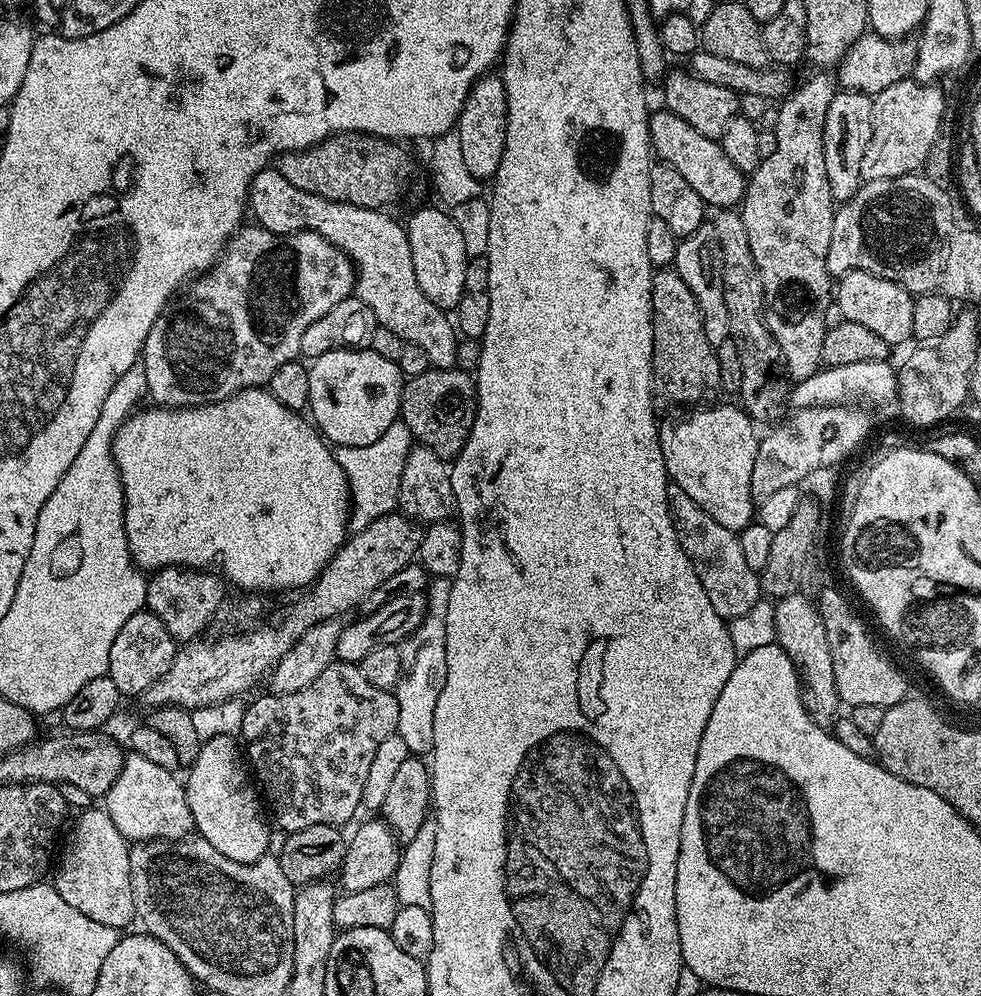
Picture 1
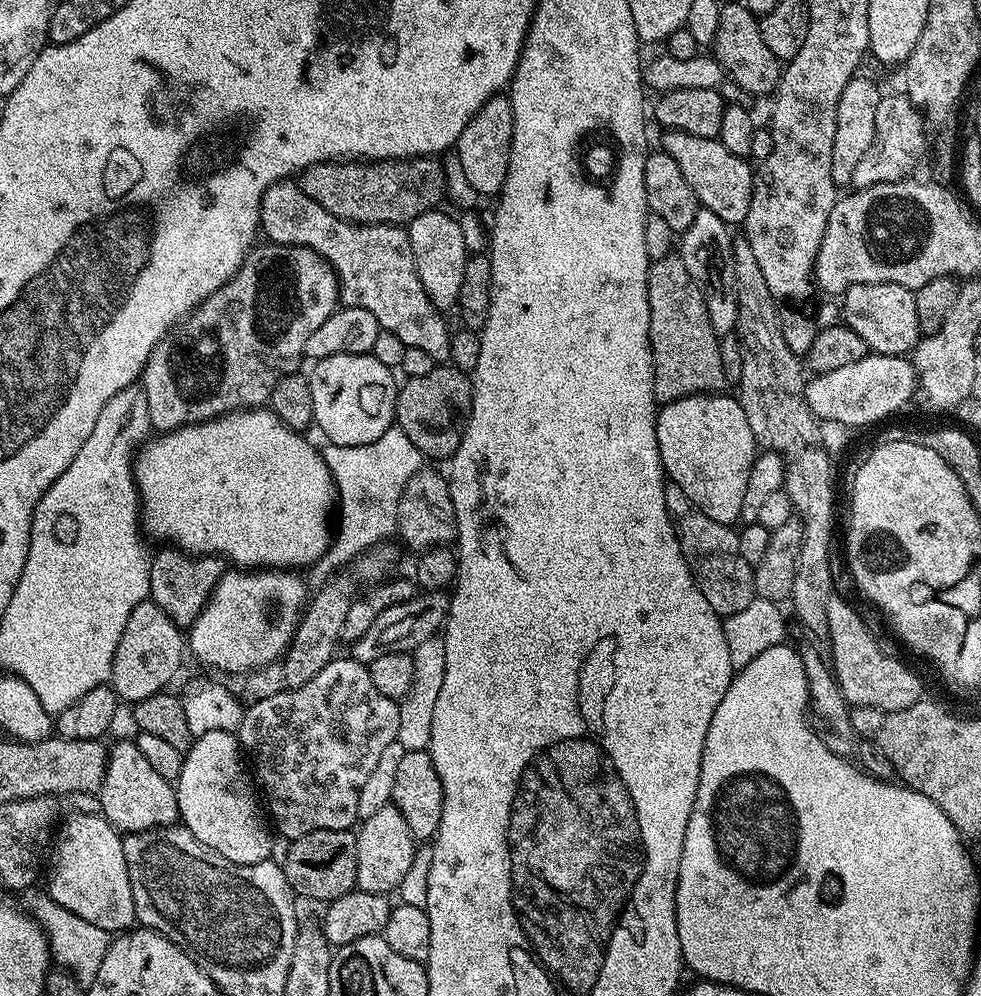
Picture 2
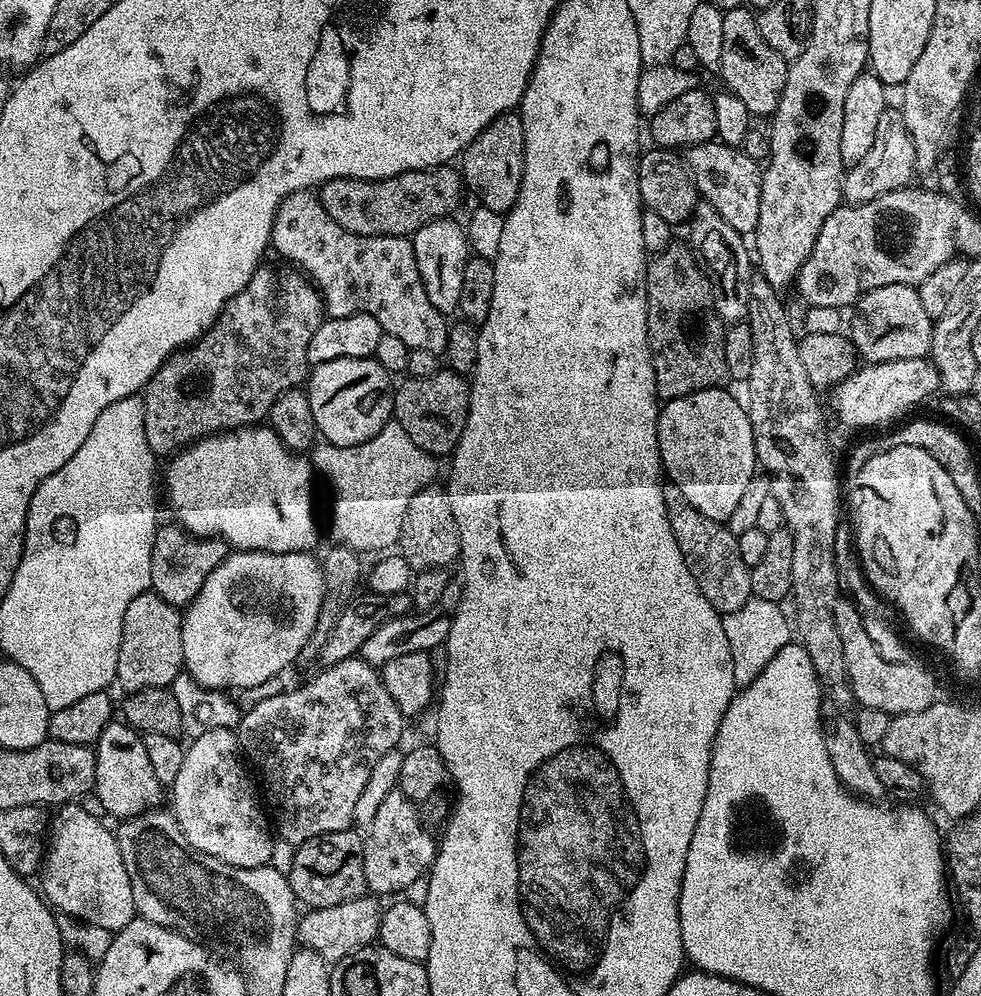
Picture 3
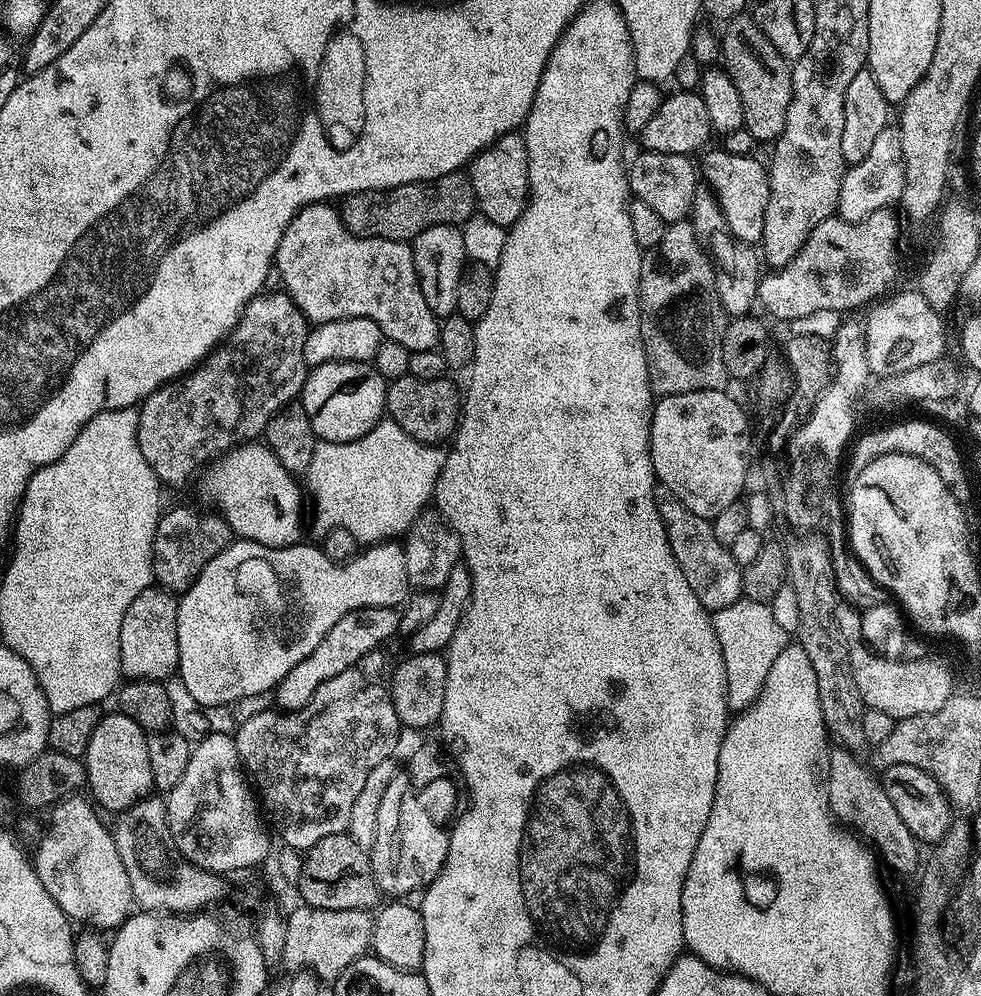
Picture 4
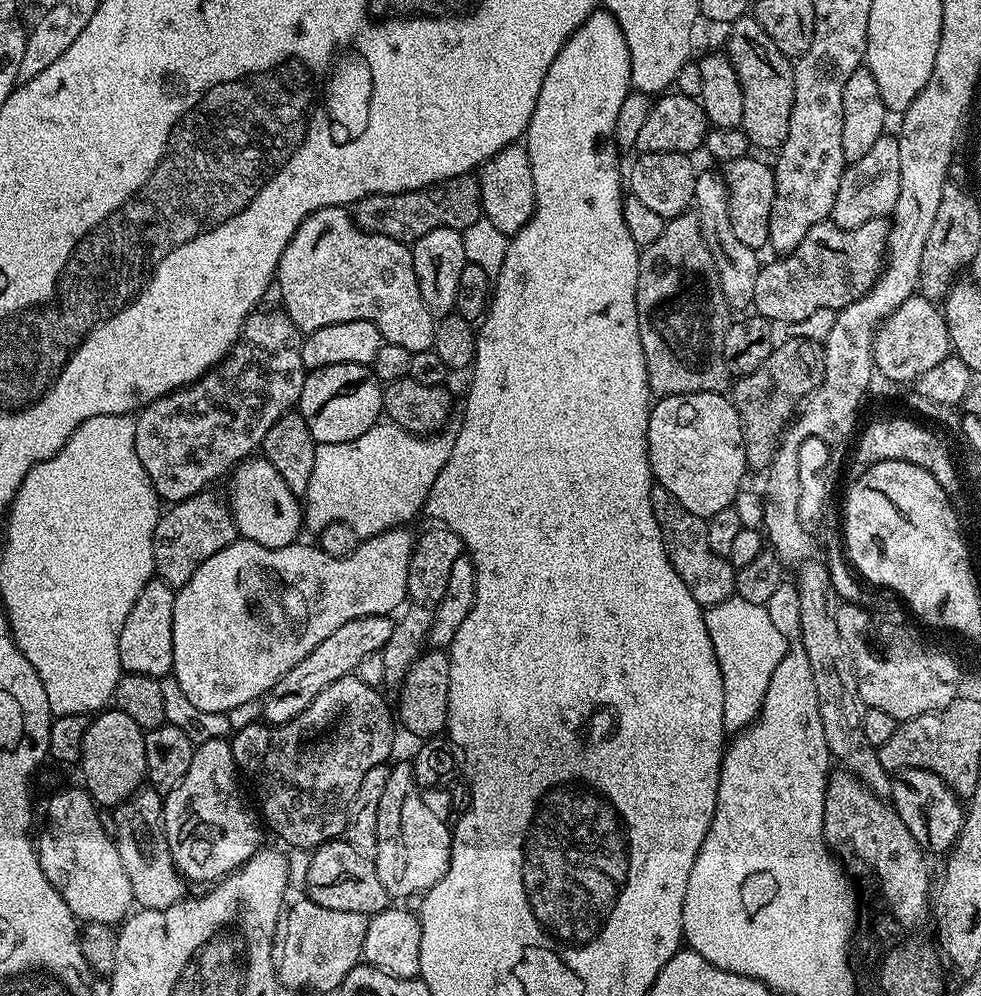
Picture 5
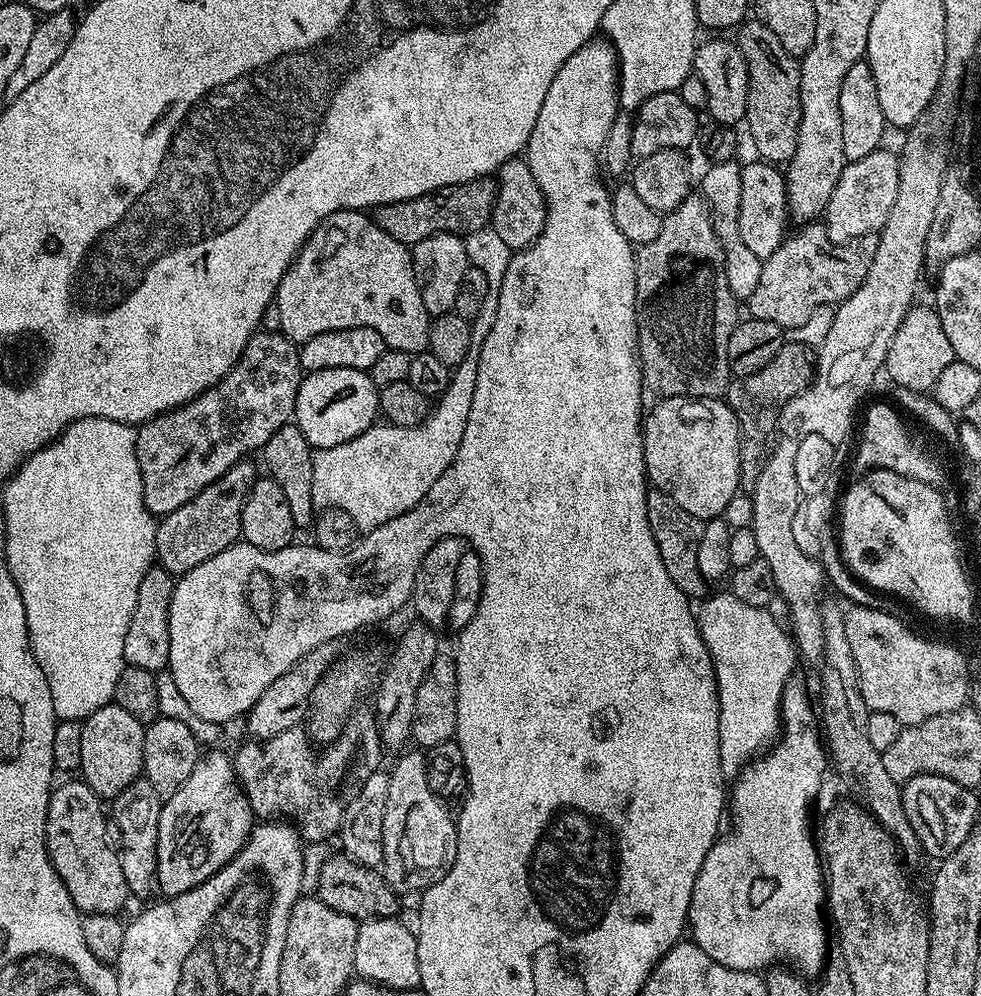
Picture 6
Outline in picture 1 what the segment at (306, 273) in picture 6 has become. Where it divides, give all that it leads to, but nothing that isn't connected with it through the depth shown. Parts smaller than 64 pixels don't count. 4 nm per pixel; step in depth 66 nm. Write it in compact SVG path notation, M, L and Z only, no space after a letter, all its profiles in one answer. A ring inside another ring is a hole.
M269 166L261 170L254 179L252 179L252 185L248 188L248 204L250 205L250 212L254 215L255 223L260 227L270 230L275 236L295 236L297 232L316 232L322 238L326 238L330 243L341 248L344 253L352 260L352 263L356 265L356 287L354 294L362 302L366 302L366 306L370 306L370 310L374 310L374 318L377 325L386 330L394 330L394 334L398 334L398 338L402 338L405 344L413 344L419 346L419 348L426 354L429 365L433 368L454 368L456 367L456 345L458 343L458 332L454 327L453 321L448 320L446 317L445 309L434 306L434 302L430 302L430 298L426 298L426 294L422 294L422 286L418 286L418 278L414 275L414 262L410 258L410 242L408 241L408 234L403 223L400 224L394 217L388 216L387 211L379 208L363 208L362 206L354 206L353 204L347 204L346 202L334 202L333 200L327 200L322 198L318 194L310 194L306 190L298 190L298 186L294 186L290 182L286 182L286 178L282 178L282 174L276 171L275 167Z

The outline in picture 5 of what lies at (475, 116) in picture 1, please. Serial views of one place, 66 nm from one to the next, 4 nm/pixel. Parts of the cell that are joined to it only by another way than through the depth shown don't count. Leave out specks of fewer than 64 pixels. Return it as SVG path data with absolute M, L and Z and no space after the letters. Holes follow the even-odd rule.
M520 142L507 144L502 150L498 150L498 154L480 165L478 179L482 194L482 216L494 222L494 226L498 226L504 236L515 236L518 230L522 230L522 226L526 226L526 222L532 217L532 211L536 209L534 174L527 147Z

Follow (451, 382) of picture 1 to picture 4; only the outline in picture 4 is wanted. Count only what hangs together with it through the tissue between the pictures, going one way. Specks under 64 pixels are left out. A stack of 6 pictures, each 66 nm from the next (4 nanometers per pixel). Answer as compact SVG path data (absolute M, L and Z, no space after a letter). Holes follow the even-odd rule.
M407 375L388 384L388 393L384 399L387 415L410 438L423 444L443 445L451 441L460 426L462 411L462 392L448 381L448 378L438 380L423 380Z

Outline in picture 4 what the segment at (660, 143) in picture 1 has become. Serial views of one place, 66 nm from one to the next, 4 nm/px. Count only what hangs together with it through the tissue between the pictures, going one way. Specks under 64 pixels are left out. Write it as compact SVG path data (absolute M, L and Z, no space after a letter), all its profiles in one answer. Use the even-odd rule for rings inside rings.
M723 150L707 152L699 157L701 160L698 160L698 172L703 183L715 194L718 206L732 231L732 237L742 244L759 245L762 222L766 222L766 202L770 198L767 167L763 163L760 165L755 155L739 156Z

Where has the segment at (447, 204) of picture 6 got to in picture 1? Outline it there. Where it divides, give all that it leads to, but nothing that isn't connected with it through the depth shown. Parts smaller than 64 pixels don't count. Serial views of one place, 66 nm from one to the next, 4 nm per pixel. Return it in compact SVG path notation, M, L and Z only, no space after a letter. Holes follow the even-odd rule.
M359 132L329 136L312 148L300 152L282 152L274 167L298 190L318 194L334 202L346 202L363 208L391 209L391 204L403 194L412 180L412 156L407 147L391 140L381 140Z

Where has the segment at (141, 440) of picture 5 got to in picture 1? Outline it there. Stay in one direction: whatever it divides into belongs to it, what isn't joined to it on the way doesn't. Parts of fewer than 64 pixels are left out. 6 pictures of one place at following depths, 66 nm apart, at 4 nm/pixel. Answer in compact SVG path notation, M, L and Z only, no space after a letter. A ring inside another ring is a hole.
M255 222L249 224L249 228L241 226L236 229L236 233L224 245L224 251L220 253L216 263L199 278L193 279L160 313L154 326L150 326L150 334L146 334L144 343L142 363L146 370L148 396L156 399L153 401L157 405L165 408L190 408L197 404L213 404L230 398L234 393L241 392L243 388L258 388L267 385L280 366L300 356L302 334L306 334L306 326L318 322L322 314L338 306L338 302L342 302L347 296L353 295L356 287L356 265L341 248L336 247L316 232L297 232L295 236L275 236L273 232L260 227Z

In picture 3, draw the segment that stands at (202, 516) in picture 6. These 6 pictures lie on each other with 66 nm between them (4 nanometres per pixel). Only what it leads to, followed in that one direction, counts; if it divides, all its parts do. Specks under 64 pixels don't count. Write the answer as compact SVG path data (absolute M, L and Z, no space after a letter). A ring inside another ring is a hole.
M175 522L161 523L156 529L154 546L150 554L152 567L151 591L158 593L170 606L185 609L194 602L198 590L202 590L202 582L210 578L210 574L227 558L230 545L218 536L193 536L185 528Z

